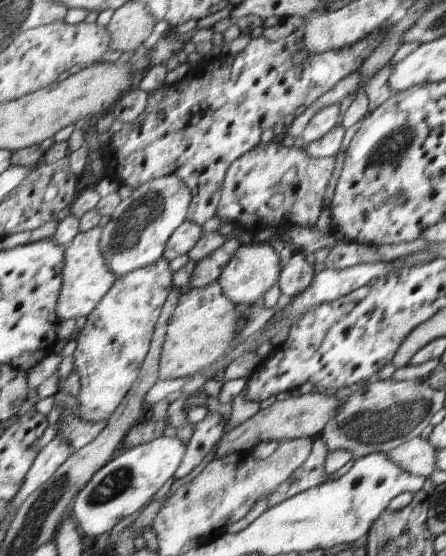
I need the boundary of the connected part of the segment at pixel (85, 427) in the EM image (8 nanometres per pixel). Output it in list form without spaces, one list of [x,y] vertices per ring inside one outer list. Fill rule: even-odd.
[[[70,413],[62,422],[57,435],[59,435],[59,433],[62,434],[62,436],[75,447],[75,451],[79,451],[85,448],[85,446],[89,446],[91,442],[94,442],[103,430],[107,428],[108,424],[108,420],[87,422],[80,416],[78,417]]]

